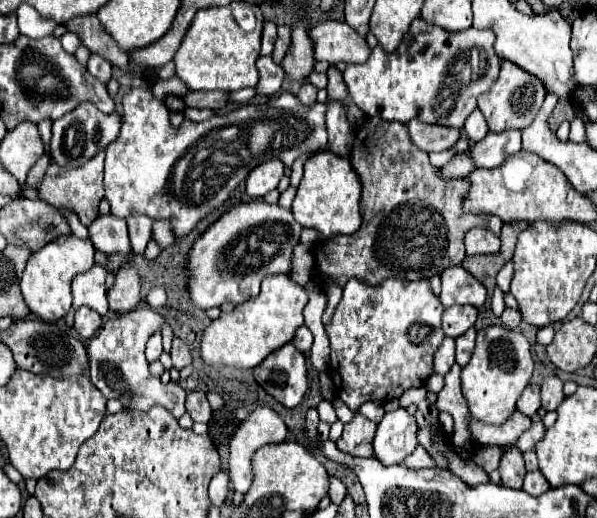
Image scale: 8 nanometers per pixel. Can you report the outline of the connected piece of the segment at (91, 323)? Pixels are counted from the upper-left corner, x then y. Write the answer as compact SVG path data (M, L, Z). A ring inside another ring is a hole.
M80 307L76 311L76 321L74 321L74 329L78 331L78 335L82 339L90 339L98 333L98 329L102 327L102 317L92 311L90 307Z

